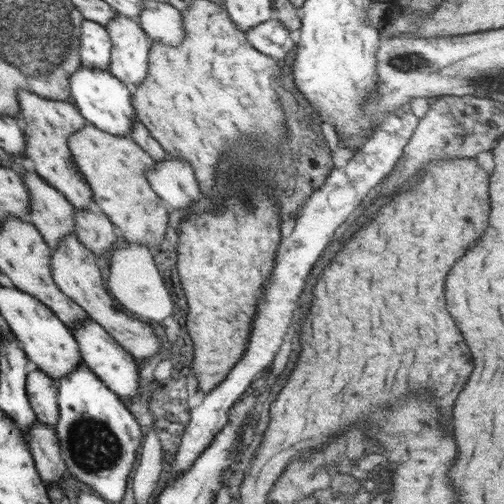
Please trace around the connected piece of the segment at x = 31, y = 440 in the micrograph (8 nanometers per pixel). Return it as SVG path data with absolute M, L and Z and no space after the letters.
M39 421L34 422L29 430L27 445L41 479L46 484L58 485L68 468L61 456L60 441L55 430Z

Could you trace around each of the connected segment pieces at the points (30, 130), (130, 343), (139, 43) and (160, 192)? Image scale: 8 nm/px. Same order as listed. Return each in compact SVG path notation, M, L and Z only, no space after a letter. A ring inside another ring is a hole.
M20 89L18 92L20 114L22 122L26 122L24 126L26 150L24 156L27 158L29 165L36 171L37 175L40 175L52 188L56 188L56 191L64 194L64 196L73 204L76 209L88 209L88 204L93 200L92 189L88 186L84 175L77 167L72 153L68 146L69 136L87 124L87 120L80 114L78 107L72 105L64 100L50 100L38 96L36 93L30 92L26 89Z
M72 232L62 239L51 254L51 275L58 288L69 296L76 304L79 304L86 312L88 318L100 324L116 342L124 347L136 360L153 357L160 350L160 341L150 322L132 318L125 312L108 289L104 288L102 272L96 264L98 256L94 254Z
M116 13L105 25L112 42L109 71L133 93L148 72L152 40L138 20Z
M166 154L164 160L155 161L146 175L154 193L170 210L188 210L200 200L201 189L187 160Z

